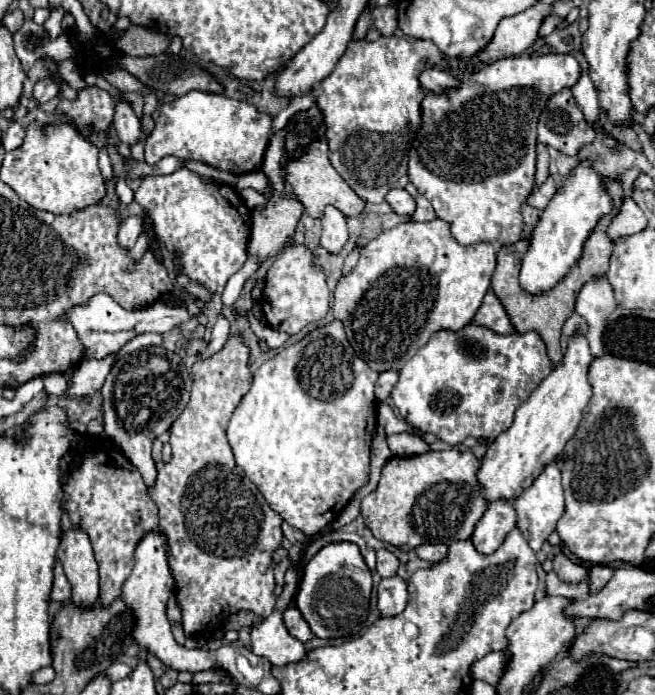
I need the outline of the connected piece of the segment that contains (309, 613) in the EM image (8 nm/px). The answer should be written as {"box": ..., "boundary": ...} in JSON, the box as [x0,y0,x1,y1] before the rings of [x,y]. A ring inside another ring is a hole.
{"box":[295,542,371,638],"boundary":[[[337,542],[321,548],[303,568],[303,578],[295,604],[317,638],[357,636],[369,614],[371,572],[367,570],[359,548],[351,542]]]}

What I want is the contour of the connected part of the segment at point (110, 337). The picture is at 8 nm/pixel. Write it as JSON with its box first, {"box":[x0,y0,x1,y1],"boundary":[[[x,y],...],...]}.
{"box":[67,294,191,358],"boundary":[[[95,294],[87,306],[71,308],[67,312],[67,318],[83,340],[85,356],[105,358],[109,352],[117,352],[121,346],[125,346],[125,342],[129,342],[131,338],[135,338],[143,332],[161,332],[163,334],[163,332],[169,332],[171,328],[185,324],[187,320],[191,320],[191,314],[179,306],[175,306],[175,310],[173,310],[173,306],[165,306],[163,302],[157,302],[143,310],[129,312],[129,310],[121,308],[117,302],[113,302],[107,294]]]}

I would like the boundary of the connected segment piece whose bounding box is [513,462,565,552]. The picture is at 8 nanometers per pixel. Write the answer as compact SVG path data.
M551 462L549 466L545 466L545 470L539 474L539 478L531 484L531 488L527 488L515 502L513 502L515 510L517 510L517 526L521 528L523 536L527 538L529 546L539 552L539 548L543 546L543 542L549 538L549 534L555 530L557 520L561 518L561 514L565 512L563 506L563 488L561 488L561 472L557 468L555 462Z

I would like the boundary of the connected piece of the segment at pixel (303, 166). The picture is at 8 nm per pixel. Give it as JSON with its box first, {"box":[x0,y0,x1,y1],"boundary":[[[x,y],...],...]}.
{"box":[287,140,365,218],"boundary":[[[319,140],[313,142],[305,152],[299,154],[299,158],[293,158],[287,164],[287,182],[293,186],[299,202],[303,204],[305,212],[311,218],[321,218],[325,206],[335,206],[337,210],[341,210],[347,218],[357,218],[363,214],[365,210],[365,202],[353,192],[353,188],[341,178],[341,174],[331,166],[329,162],[329,148],[327,142]]]}

